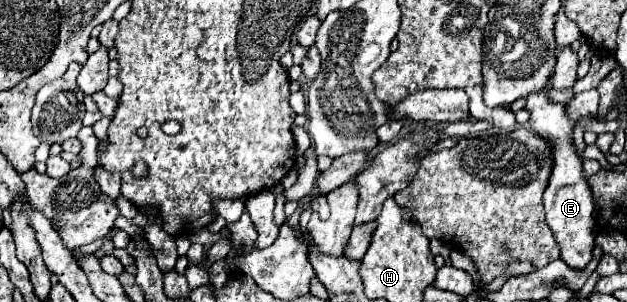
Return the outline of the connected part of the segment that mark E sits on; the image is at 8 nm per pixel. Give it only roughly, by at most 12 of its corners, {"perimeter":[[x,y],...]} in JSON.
{"perimeter":[[527,95],[529,125],[553,147],[547,225],[561,259],[593,259],[595,205],[565,105]]}

